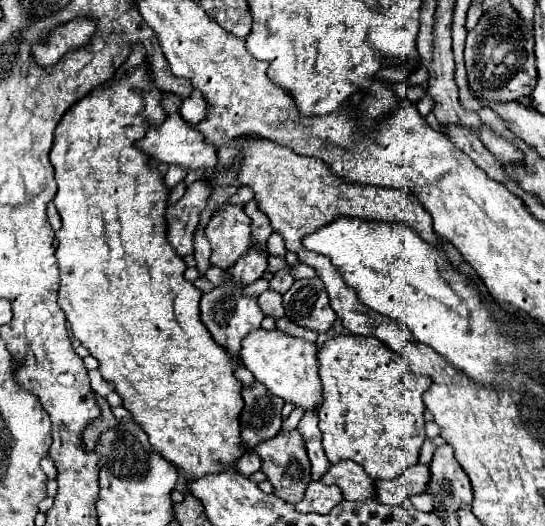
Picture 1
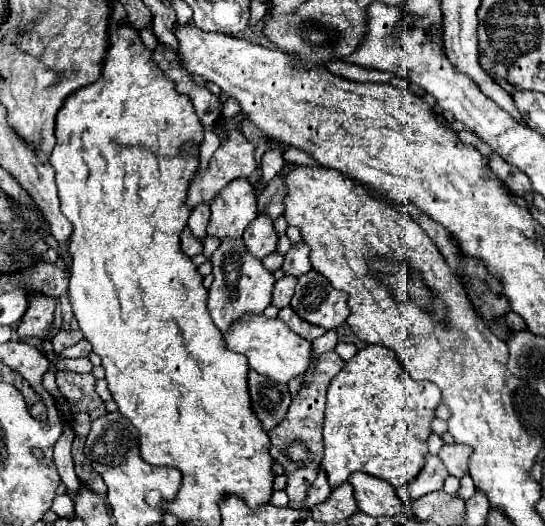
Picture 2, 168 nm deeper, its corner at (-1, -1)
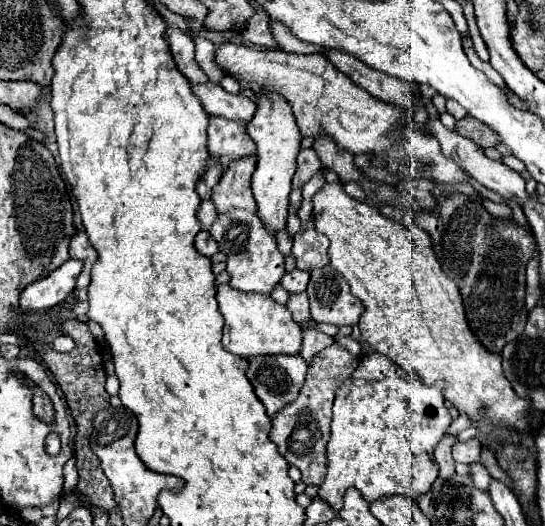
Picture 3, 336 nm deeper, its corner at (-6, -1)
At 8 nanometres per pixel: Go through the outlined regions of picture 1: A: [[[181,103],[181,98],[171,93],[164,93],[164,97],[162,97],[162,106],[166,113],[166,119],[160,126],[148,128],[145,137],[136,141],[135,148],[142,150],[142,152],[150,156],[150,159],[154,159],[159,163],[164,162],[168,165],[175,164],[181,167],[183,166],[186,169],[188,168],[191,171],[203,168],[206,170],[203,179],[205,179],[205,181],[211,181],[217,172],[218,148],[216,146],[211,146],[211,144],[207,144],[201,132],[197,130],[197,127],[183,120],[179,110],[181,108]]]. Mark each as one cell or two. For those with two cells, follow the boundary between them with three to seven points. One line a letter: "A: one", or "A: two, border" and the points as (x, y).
A: one

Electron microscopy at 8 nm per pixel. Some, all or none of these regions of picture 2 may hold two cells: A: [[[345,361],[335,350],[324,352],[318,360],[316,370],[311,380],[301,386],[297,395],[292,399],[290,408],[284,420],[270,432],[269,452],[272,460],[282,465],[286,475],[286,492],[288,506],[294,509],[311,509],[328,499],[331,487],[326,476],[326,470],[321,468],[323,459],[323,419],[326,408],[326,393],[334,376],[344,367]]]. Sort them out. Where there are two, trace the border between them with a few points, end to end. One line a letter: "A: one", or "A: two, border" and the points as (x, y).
A: two, border (321, 468), (307, 489), (305, 508)

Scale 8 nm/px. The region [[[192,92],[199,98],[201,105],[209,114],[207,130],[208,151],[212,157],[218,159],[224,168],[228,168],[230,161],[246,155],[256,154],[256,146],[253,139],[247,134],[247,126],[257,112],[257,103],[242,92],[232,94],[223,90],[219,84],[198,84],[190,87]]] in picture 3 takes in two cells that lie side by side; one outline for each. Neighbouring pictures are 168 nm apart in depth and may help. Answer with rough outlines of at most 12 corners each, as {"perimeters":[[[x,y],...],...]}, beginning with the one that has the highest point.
{"perimeters":[[[219,84],[190,87],[209,116],[249,124],[257,103]],[[209,116],[208,151],[225,169],[256,154],[240,121]]]}

